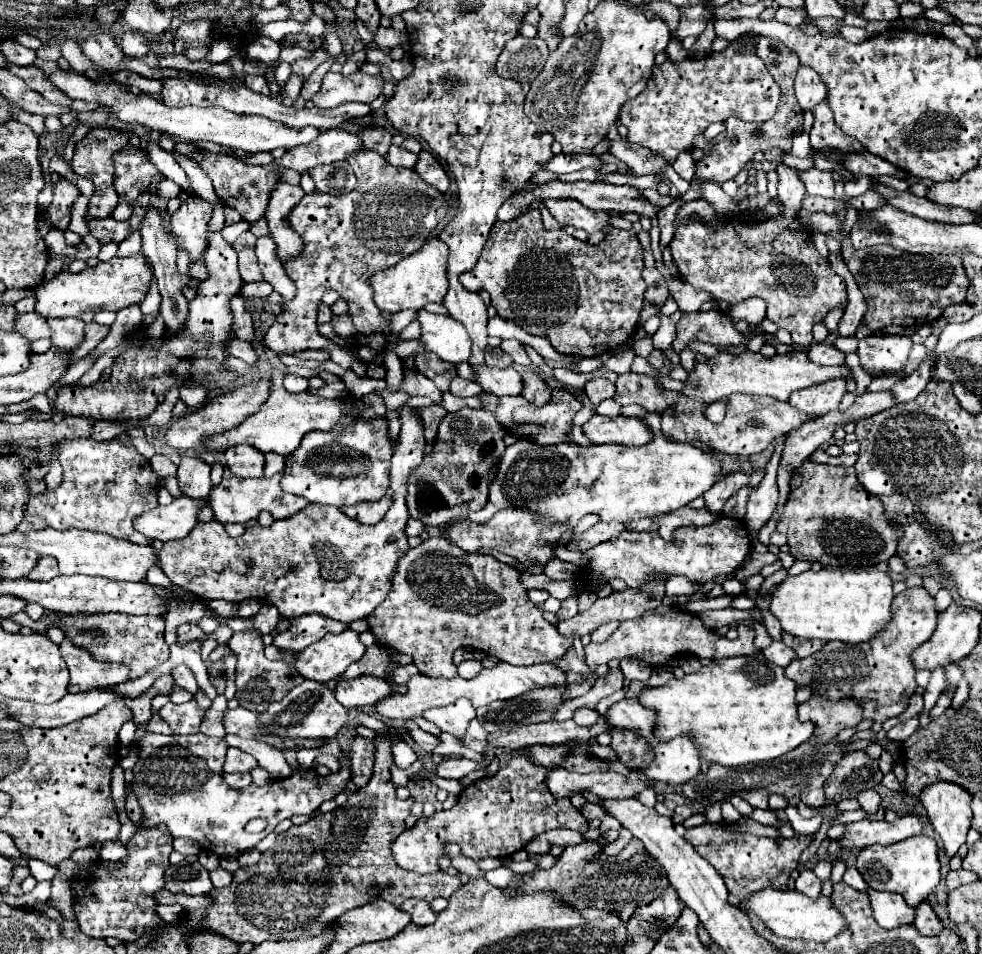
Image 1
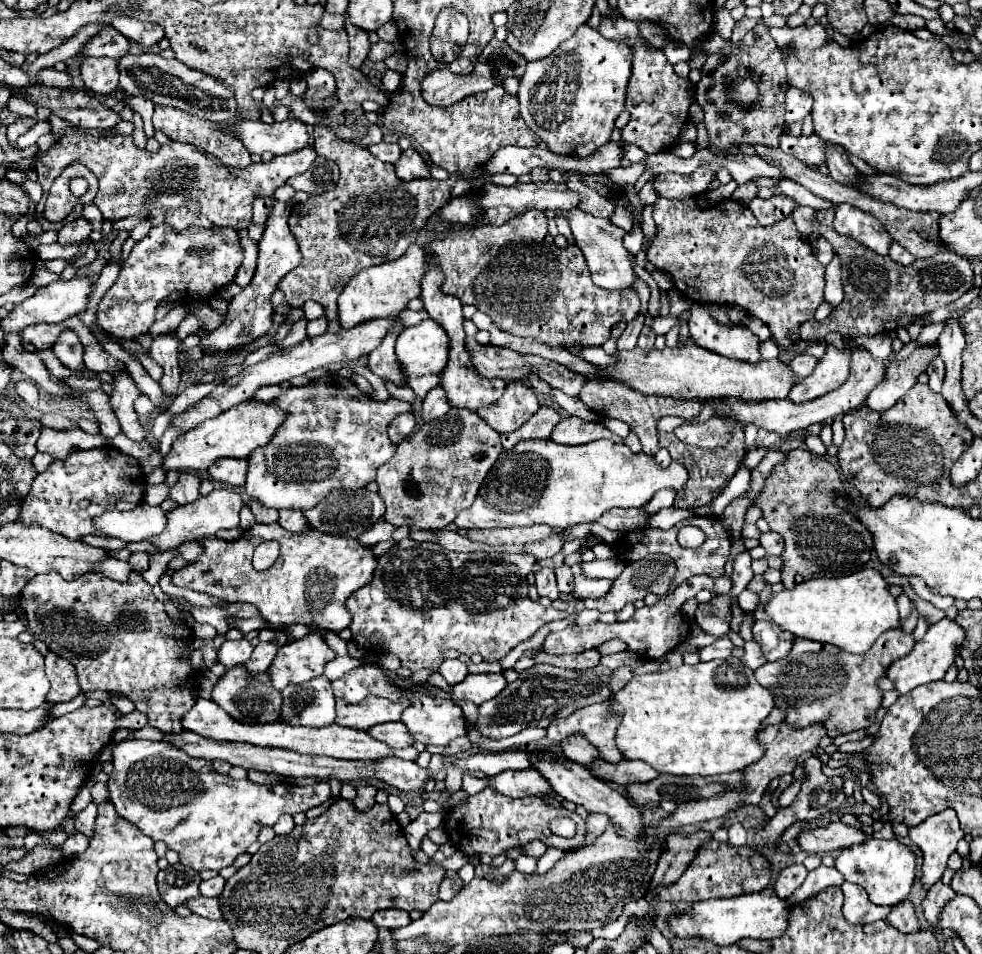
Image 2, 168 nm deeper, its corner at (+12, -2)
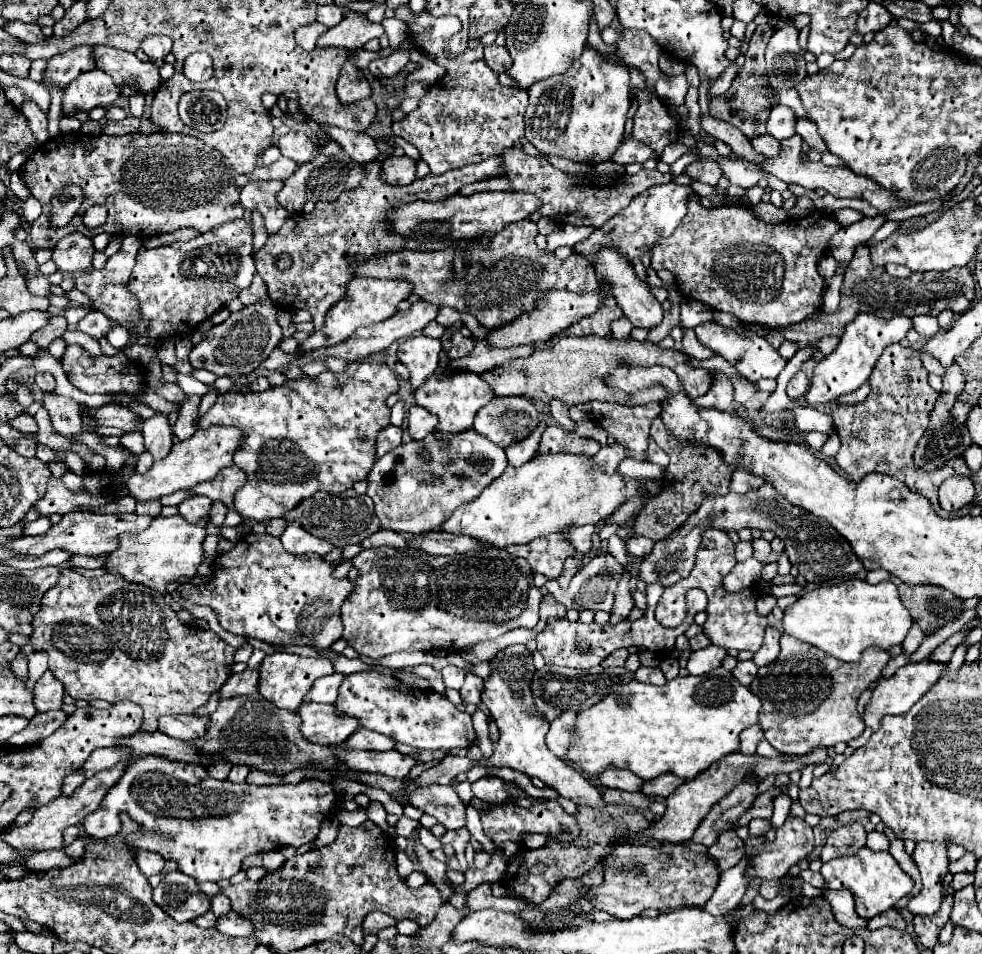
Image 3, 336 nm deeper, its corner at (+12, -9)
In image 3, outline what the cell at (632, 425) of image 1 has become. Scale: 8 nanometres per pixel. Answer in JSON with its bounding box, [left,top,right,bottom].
[535,426,601,456]

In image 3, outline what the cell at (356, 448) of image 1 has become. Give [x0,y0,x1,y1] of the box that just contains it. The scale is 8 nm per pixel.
[199,362,399,522]

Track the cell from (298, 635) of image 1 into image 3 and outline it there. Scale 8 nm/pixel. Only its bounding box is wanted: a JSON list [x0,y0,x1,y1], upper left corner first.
[219,666,259,700]

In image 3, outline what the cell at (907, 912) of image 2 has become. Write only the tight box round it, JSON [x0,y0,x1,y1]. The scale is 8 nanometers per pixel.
[867,908,905,930]

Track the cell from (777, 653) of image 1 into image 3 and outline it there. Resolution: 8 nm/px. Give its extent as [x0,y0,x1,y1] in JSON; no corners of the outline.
[733,660,757,686]

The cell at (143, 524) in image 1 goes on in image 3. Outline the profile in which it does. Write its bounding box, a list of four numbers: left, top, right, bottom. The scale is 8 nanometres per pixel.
[11,512,151,556]

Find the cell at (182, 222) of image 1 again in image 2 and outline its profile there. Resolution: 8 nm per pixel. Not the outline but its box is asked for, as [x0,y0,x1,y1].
[97,225,243,339]

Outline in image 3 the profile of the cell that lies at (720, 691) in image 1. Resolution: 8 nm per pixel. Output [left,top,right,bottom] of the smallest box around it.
[567,666,759,780]

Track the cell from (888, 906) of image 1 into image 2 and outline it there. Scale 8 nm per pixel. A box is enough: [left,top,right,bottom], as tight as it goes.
[841,883,891,923]

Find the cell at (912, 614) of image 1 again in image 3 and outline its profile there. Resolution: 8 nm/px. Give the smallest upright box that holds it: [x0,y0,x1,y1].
[751,634,889,754]

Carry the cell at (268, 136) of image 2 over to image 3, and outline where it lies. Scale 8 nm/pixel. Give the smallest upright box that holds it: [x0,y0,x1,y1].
[277,132,319,164]

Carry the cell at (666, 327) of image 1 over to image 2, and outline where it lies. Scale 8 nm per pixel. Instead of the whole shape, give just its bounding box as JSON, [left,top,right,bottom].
[651,315,675,335]

